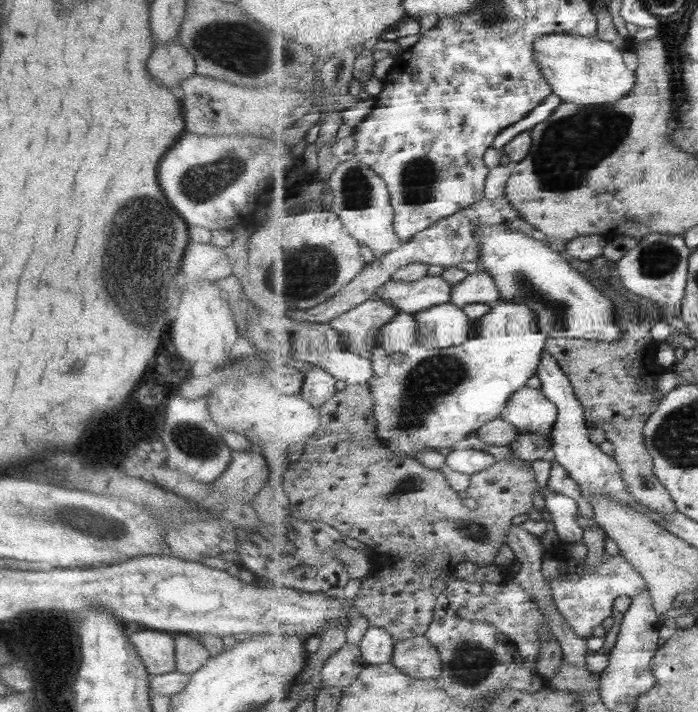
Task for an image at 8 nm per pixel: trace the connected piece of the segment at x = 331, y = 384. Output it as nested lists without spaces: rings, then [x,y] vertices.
[[[316,365],[307,367],[305,374],[306,381],[304,382],[301,398],[321,410],[326,402],[329,402],[338,394],[337,388],[335,388],[337,379],[324,368]]]

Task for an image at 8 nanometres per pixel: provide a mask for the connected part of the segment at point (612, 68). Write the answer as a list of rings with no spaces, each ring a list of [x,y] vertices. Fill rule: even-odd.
[[[549,34],[539,37],[535,43],[537,61],[541,62],[545,79],[563,103],[615,104],[627,98],[636,86],[637,70],[627,68],[622,51],[619,43],[597,40],[597,37]]]

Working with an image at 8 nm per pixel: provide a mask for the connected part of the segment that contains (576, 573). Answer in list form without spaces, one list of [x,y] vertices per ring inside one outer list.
[[[566,550],[559,551],[558,559],[560,565],[559,577],[553,579],[553,581],[549,581],[549,579],[545,577],[545,580],[549,582],[553,600],[555,601],[556,607],[560,610],[562,617],[565,617],[570,622],[573,630],[580,637],[588,638],[592,636],[594,628],[600,625],[607,616],[613,614],[614,604],[619,596],[629,596],[629,598],[635,599],[637,596],[641,595],[641,593],[647,591],[648,584],[644,580],[644,577],[620,554],[616,557],[604,556],[598,569],[592,572],[592,574],[589,574],[587,569],[585,569],[584,560],[577,561],[573,559]]]

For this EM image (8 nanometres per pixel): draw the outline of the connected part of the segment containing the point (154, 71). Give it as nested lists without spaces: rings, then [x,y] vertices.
[[[179,38],[154,46],[146,66],[149,77],[167,88],[179,86],[182,80],[194,75],[193,58],[183,49]]]

